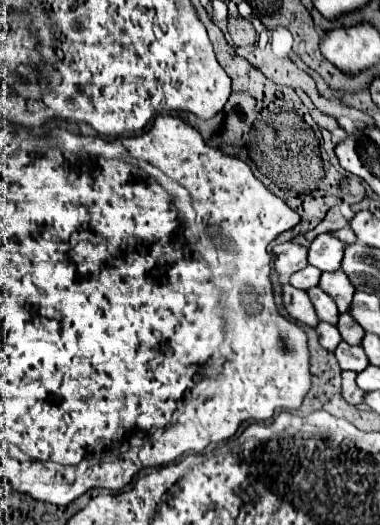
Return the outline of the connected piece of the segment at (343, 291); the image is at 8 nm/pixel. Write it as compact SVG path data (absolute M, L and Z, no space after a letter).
M332 271L332 273L322 273L320 275L320 281L318 285L328 291L328 295L334 299L336 307L340 313L346 313L348 311L348 305L352 301L352 293L354 293L354 287L350 285L348 277L342 275L342 271Z

